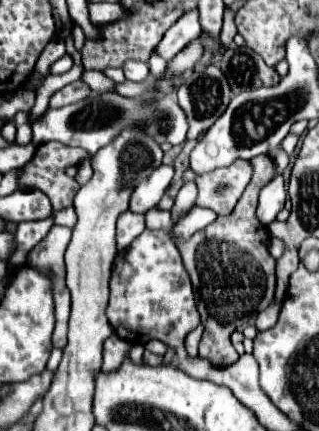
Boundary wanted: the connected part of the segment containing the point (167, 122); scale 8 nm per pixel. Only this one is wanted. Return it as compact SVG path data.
M90 92L90 96L80 102L46 110L32 126L32 144L40 146L46 142L62 142L66 146L84 148L86 152L94 154L130 124L144 124L148 134L154 136L154 140L158 140L160 144L182 144L188 132L184 110L170 96L162 96L162 100L144 104L134 98L122 98L114 92Z

